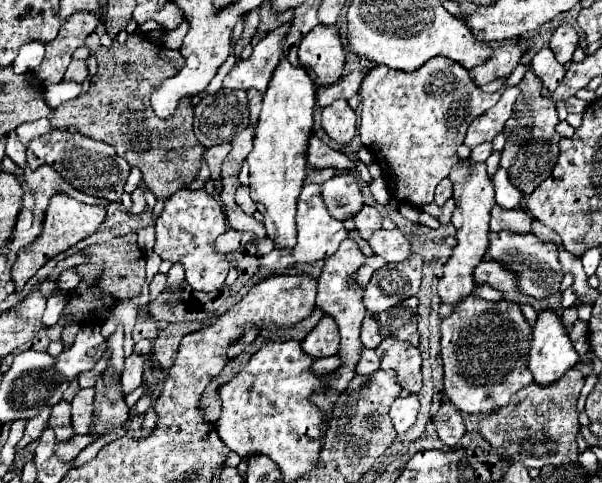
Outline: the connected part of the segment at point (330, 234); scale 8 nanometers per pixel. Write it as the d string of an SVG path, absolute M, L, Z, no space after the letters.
M307 184L307 186L303 186L303 192L301 192L299 204L297 204L297 246L285 248L285 250L277 250L277 248L271 250L267 256L261 256L259 268L261 270L279 270L279 268L293 266L293 264L311 264L317 260L325 260L339 248L339 244L347 238L347 234L349 232L345 230L343 222L329 216L327 206L321 198L321 184Z

